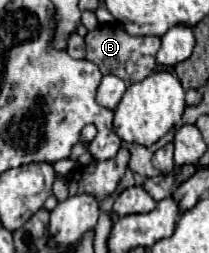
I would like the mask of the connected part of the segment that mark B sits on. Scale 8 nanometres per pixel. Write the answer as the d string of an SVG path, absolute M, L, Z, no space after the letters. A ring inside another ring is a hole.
M100 25L98 29L94 29L86 35L86 59L96 63L104 75L108 75L108 73L118 75L126 83L142 81L156 69L158 49L160 49L160 37L134 37L134 35L128 35L120 25ZM128 61L134 61L138 67L136 73L132 73L132 75L126 73Z

